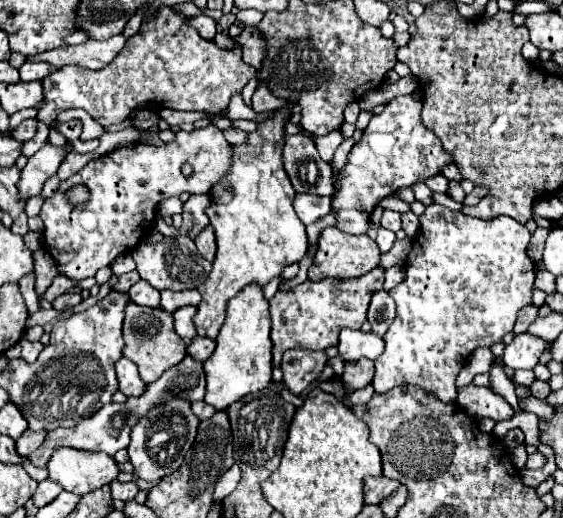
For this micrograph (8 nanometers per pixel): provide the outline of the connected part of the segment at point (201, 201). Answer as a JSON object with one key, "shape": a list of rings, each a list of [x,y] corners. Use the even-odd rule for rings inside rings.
{"shape":[[[210,193],[206,195],[190,195],[190,199],[184,203],[184,223],[179,229],[171,227],[165,229],[165,222],[162,218],[157,218],[154,222],[155,229],[166,237],[176,237],[186,235],[190,239],[196,239],[196,235],[208,225],[208,217],[206,217],[206,209],[210,207],[212,199]]]}

